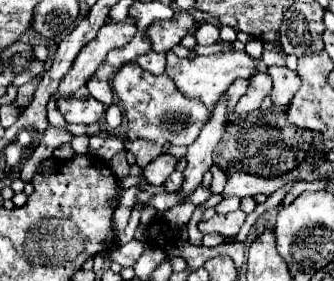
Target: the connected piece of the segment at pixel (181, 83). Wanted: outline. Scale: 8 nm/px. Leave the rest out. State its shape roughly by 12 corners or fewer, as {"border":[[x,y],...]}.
{"border":[[240,50],[178,58],[166,52],[166,74],[186,98],[206,108],[236,78],[256,74]]}

